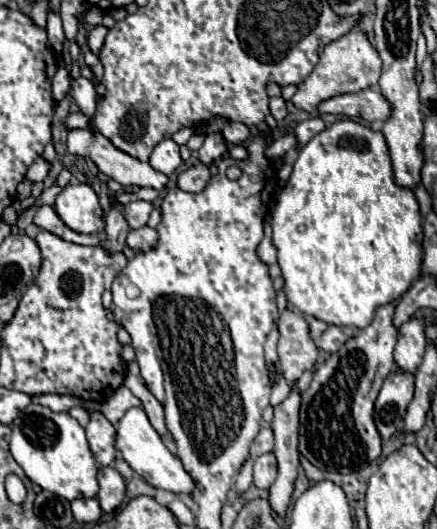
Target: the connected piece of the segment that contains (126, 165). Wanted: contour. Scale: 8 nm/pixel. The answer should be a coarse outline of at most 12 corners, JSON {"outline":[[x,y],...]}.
{"outline":[[69,129],[67,151],[121,185],[165,189],[167,177],[97,129]]}

